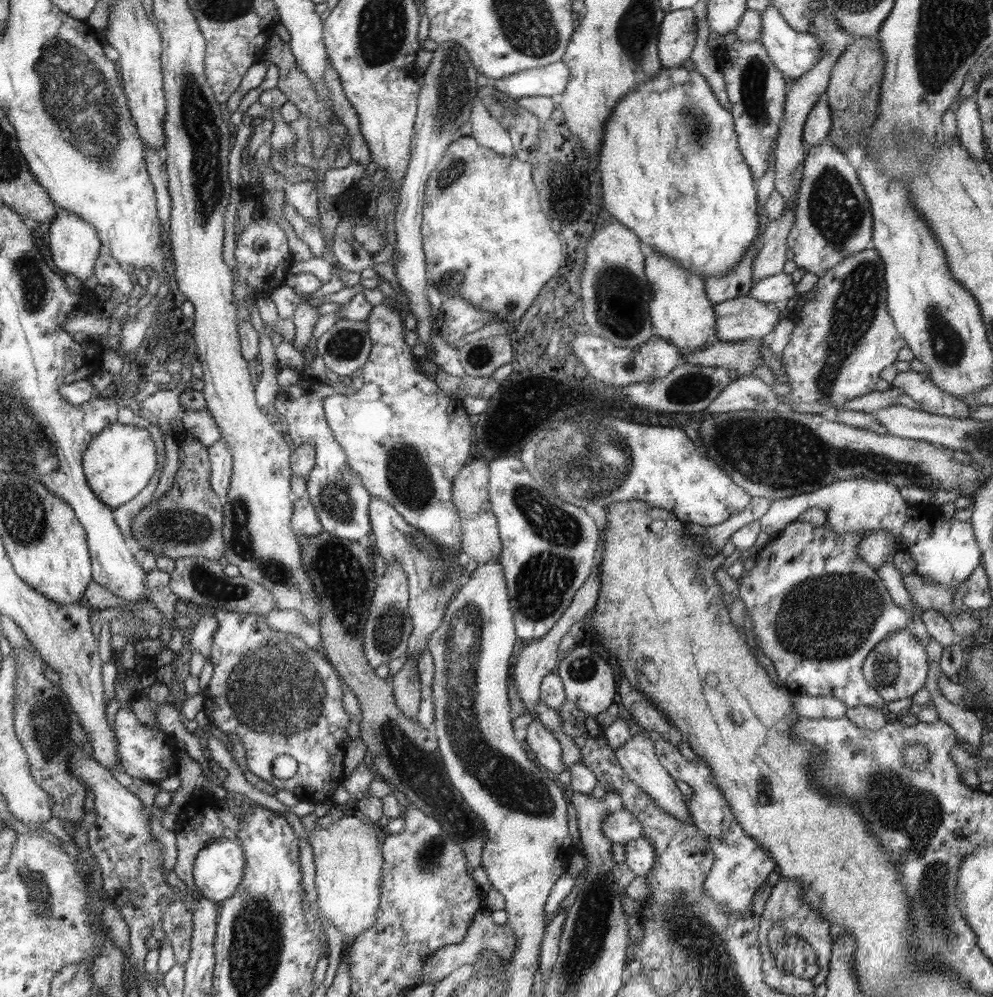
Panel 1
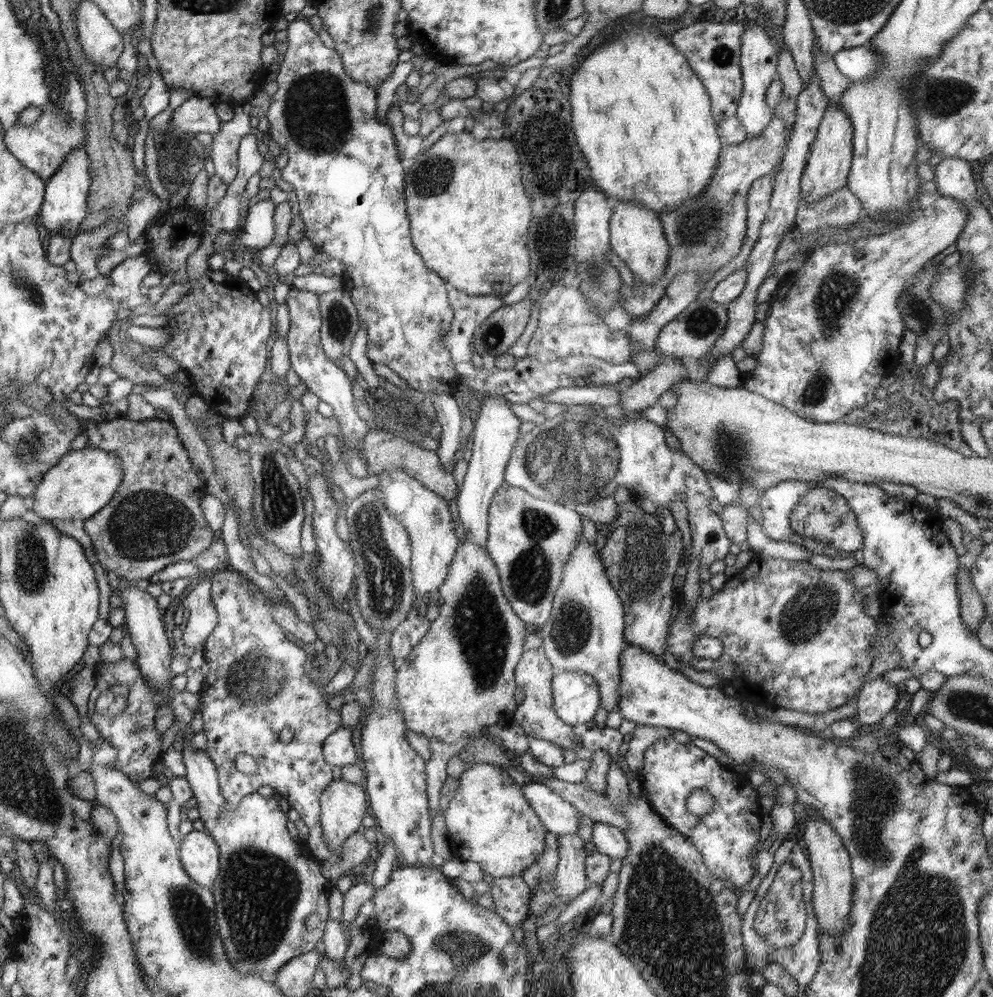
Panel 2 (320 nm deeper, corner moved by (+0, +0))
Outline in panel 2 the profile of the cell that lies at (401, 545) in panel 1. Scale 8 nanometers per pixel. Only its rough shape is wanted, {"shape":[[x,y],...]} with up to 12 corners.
{"shape":[[315,292],[286,297],[291,369],[330,404],[360,482],[372,475],[360,457],[371,429],[354,409],[350,378],[322,349]]}

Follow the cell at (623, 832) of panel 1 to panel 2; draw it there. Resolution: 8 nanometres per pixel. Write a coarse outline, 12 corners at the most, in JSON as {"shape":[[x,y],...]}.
{"shape":[[540,782],[520,788],[540,823],[558,836],[577,834],[580,817]]}

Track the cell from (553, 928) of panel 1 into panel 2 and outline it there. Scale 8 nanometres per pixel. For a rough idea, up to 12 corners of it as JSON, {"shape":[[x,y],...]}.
{"shape":[[558,837],[555,895],[567,906],[589,887],[585,841]]}

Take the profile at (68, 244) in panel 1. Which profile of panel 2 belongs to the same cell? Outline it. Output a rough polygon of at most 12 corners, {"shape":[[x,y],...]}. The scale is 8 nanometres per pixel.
{"shape":[[74,149],[48,180],[42,224],[74,238],[88,214],[90,156]]}

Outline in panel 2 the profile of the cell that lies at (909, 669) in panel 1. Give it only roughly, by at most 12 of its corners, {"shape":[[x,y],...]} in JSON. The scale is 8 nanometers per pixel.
{"shape":[[882,675],[864,683],[855,722],[872,726],[913,696]]}

